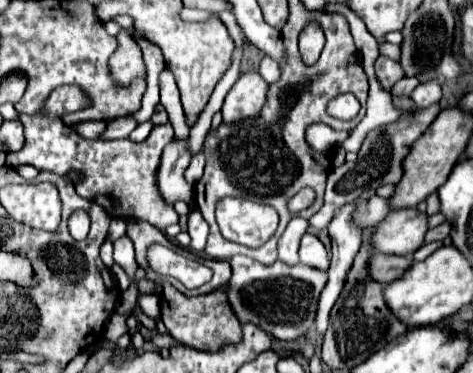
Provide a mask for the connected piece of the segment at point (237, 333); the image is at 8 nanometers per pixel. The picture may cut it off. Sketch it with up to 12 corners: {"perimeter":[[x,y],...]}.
{"perimeter":[[164,283],[168,333],[194,349],[220,349],[242,337],[220,291],[186,297]]}

